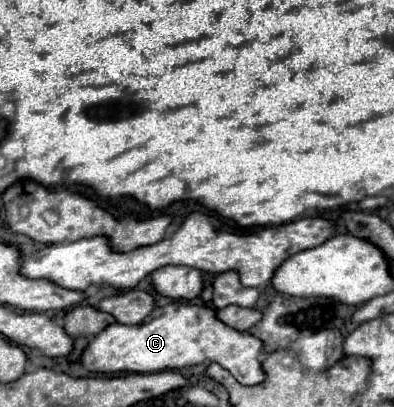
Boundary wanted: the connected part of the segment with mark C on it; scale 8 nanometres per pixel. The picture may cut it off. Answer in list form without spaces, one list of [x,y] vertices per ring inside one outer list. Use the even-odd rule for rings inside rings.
[[[170,302],[168,306],[156,308],[142,324],[110,324],[104,332],[96,334],[82,354],[82,366],[94,374],[142,374],[180,370],[202,362],[218,362],[240,384],[256,386],[264,380],[262,364],[258,360],[260,352],[262,342],[256,336],[222,324],[212,308],[194,306],[188,302]]]

